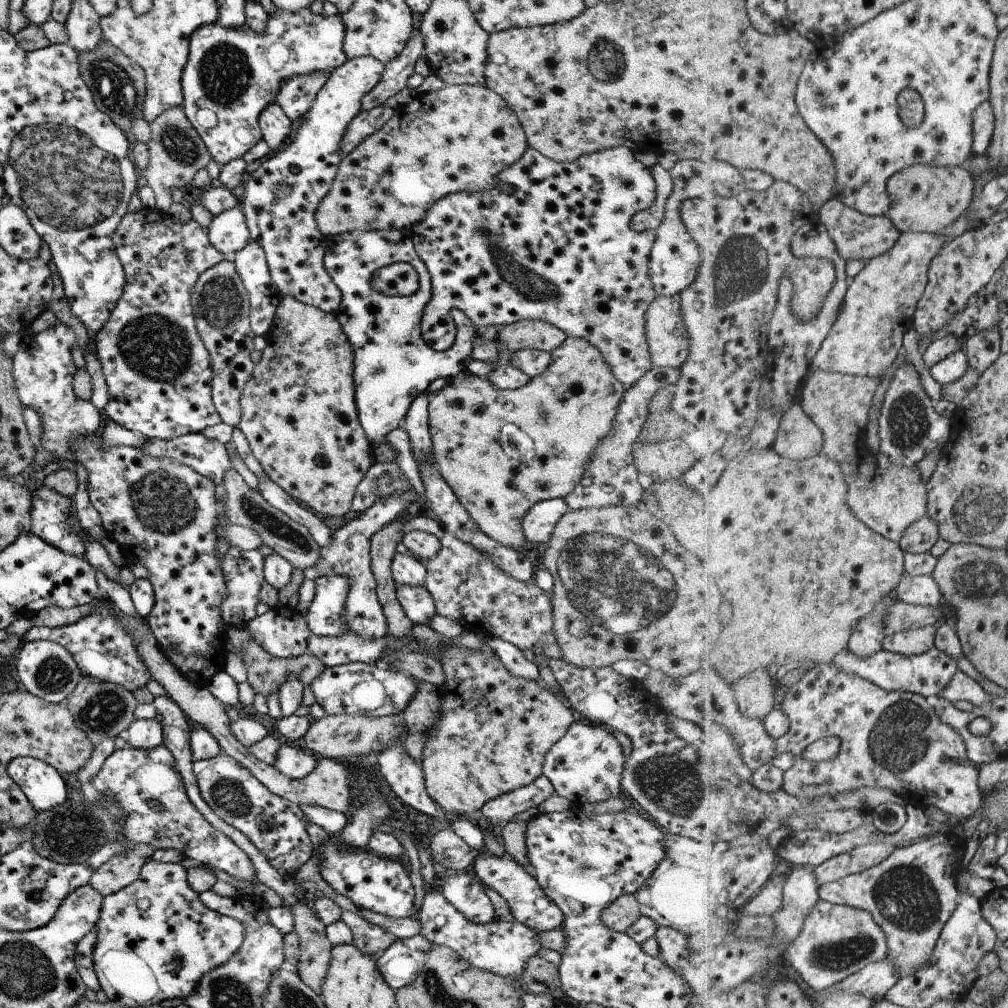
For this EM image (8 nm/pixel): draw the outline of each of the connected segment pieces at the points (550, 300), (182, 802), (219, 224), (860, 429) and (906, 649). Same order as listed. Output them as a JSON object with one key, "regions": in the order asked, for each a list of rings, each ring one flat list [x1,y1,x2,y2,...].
{"regions":[[[527,146,519,160,502,168,494,179,495,184,493,188,478,191,452,192,438,198,425,211,419,224,413,224,411,228,405,230,405,236,415,246,415,254,427,266,427,272,431,276,431,300,429,300,425,310,423,310,423,318,421,318,420,324,420,335,423,342,435,351,444,351,451,346,456,333,456,328,450,315,451,309,463,312,478,331,482,331,487,326,491,326,491,324,493,326,505,326,525,319,543,321,563,331,567,337,583,339,591,346,594,346,602,356,602,360,607,363,611,374,625,389,630,387,652,366,645,338,644,314,649,303,656,297,648,277,648,256,655,238,655,231,654,229,649,229,638,233,628,228,629,219,637,211,649,208,653,204,655,183,650,169,635,160,633,153,624,146,582,154,575,160,571,162,565,161,564,163,545,158,542,154]],[[162,744,151,750,134,749,133,747,114,750,103,761,101,768,91,779,91,784,99,794,109,795,124,810,126,819,122,833,128,841,149,845,153,850,175,849,186,858,195,860,197,864,204,864,215,870,223,870,229,876,239,880,247,880,250,882,248,887,251,886,251,880,257,882,248,856,224,834,217,832,189,802,185,790,183,790,181,777,174,770,173,755]],[[239,206,215,215,206,229,211,246,228,260,250,240,244,214]],[[817,370,812,372,802,388,802,395,799,403,803,410,811,417,825,435,821,455,838,462,846,476,846,483,849,485,847,500,851,510,859,520,862,520,869,528,874,528,883,536,888,536,895,542,899,542,915,521,927,516,928,509,928,488,925,481,921,479,915,467,904,467,890,464,886,469,879,471,875,464,863,460,870,452,866,448,866,441,869,427,869,414,874,404,874,398,879,388,885,385,881,379,862,377,861,375,843,375,838,372]],[[933,625,887,635,882,642,883,650,905,656,922,655,936,647,937,633,938,627]]]}

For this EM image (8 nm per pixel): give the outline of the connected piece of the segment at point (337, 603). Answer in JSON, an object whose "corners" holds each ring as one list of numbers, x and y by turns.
{"corners":[[331,573,317,576,313,582,314,595,305,615,307,628,320,637,343,635,343,605,351,586,351,578,347,575]]}

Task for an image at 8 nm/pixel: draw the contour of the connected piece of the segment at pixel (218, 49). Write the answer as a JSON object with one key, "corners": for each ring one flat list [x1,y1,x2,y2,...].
{"corners":[[275,7,272,14,268,14,264,31,260,33,253,32,246,25,240,27,224,27,217,23,207,23,197,27,189,37,188,40,188,53,184,69,182,70,181,88,182,88,182,111,185,113,187,120,191,123,191,126,197,131,199,138,206,146,210,157,213,162,219,167,232,161,233,159,241,159,241,156,251,148,255,146,259,140,262,139,262,134,258,125,259,113,269,105,274,103,279,83,288,79,293,75,308,75,314,72,331,72,334,68,337,68,340,64,346,61,345,53,342,49,342,38,344,37,342,20,339,14,337,15,325,15,315,14,310,11,310,7,299,9,295,12,281,11,280,8]]}

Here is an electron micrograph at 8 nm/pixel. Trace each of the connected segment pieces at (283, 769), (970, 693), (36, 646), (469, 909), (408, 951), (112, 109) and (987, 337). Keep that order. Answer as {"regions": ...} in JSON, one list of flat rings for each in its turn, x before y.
{"regions":[[[281,742,272,765,287,778,300,779,313,770,315,759,305,749,295,749]],[[960,669,956,672,950,683,942,690,939,691,937,696,941,696,950,700,951,702,959,702,959,700,967,700,974,706,981,706,989,703,993,696,983,690,983,686,967,676,965,672]],[[43,639,22,643,16,654,15,670,19,684,23,685,25,691,54,705,64,700,81,677,77,665,67,650,57,643]],[[467,871,440,875,439,891,469,922,482,925,495,918,494,908,485,894,483,884,473,874]],[[414,935,408,939,395,939,375,958,377,972,392,991,411,984,413,977,424,963,430,944,421,935]],[[100,39,91,50,75,52,80,77,91,91,94,105,101,112,104,112,112,120,112,123,122,131,130,130,131,122,142,117,144,72,141,67,138,67,116,46,103,39]],[[1000,327,985,329,975,333,967,341,965,350,971,369,983,374,1002,354,1002,333]]]}

